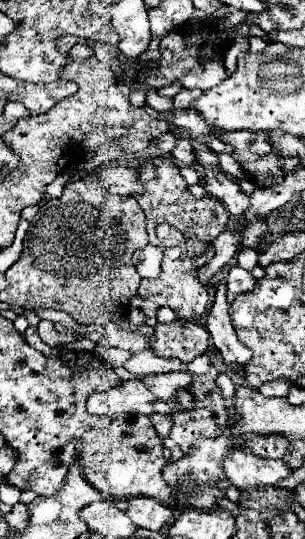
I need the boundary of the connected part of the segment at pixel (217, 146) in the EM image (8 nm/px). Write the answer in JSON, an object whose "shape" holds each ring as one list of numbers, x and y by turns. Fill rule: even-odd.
{"shape":[[206,135,205,141,215,153,226,152,232,154,234,150,233,146,227,143,223,143,214,135]]}

